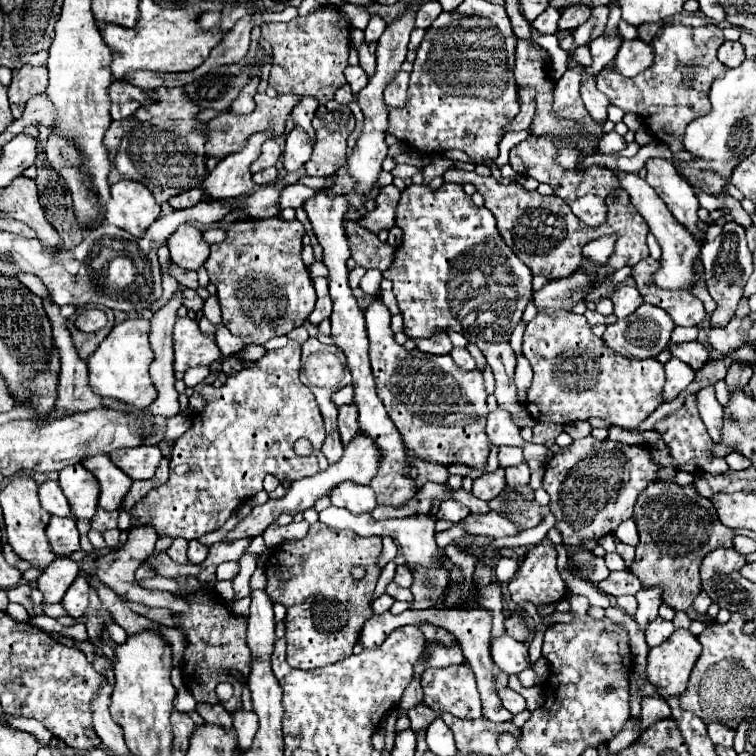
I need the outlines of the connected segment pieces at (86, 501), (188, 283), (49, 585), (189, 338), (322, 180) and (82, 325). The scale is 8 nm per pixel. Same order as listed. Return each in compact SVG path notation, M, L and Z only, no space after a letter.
M74 464L66 466L60 472L58 482L70 502L72 516L90 520L98 508L98 494L100 494L98 480L82 464Z
M168 262L168 274L170 274L170 276L174 276L174 278L176 278L182 286L186 286L186 288L192 288L192 290L196 290L196 288L198 288L198 276L196 276L196 272L182 270L182 268L172 266L172 264Z
M66 556L54 560L38 578L38 590L44 594L44 602L46 604L62 602L64 592L70 588L70 584L78 576L78 572L80 572L78 562L74 562Z
M178 318L174 326L174 352L176 352L176 362L174 362L174 372L176 378L182 380L184 372L194 366L208 366L220 358L220 350L216 346L214 336L204 334L198 328L196 320Z
M306 176L306 178L302 178L300 182L310 188L324 189L332 186L335 180L333 178Z
M86 310L76 318L76 328L84 332L94 332L106 326L106 314L102 310Z

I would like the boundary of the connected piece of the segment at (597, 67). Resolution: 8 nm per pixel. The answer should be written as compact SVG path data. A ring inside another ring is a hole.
M612 32L612 34L604 34L602 38L596 38L590 42L590 52L592 52L592 60L594 64L590 68L586 68L586 72L590 74L598 74L608 62L614 60L616 52L618 52L618 46L622 44L622 36L620 32Z

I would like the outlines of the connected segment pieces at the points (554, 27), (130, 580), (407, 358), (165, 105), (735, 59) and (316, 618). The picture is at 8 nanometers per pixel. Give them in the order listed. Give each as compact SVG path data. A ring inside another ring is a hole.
M546 8L534 22L532 26L540 32L540 34L556 34L558 32L558 18L560 18L560 12L558 8Z
M150 526L132 528L132 530L128 532L126 544L124 544L120 550L110 552L108 556L98 558L94 572L96 572L96 576L100 578L100 582L104 582L104 586L112 588L118 596L122 596L122 598L126 598L126 600L130 600L130 602L140 602L140 604L146 604L146 606L152 606L152 608L170 608L170 610L174 610L174 612L182 612L182 610L186 610L186 602L182 602L180 598L172 596L170 592L152 592L152 590L146 590L146 588L138 586L138 584L134 582L134 572L136 572L136 568L138 568L142 562L146 562L146 558L154 552L156 540L158 540L158 536L156 536L156 532L154 532Z
M378 300L368 306L364 316L378 398L382 398L382 404L408 448L428 462L444 466L464 464L484 470L490 442L484 430L488 394L482 374L478 370L458 368L448 354L432 356L396 344L390 326L392 315Z
M154 88L154 90L148 90L148 96L152 98L152 102L148 104L148 112L146 112L146 108L140 108L130 118L112 122L110 128L106 130L106 146L110 150L110 162L112 162L108 182L110 182L110 186L120 180L140 182L154 194L156 202L162 204L162 202L168 202L170 196L178 196L186 190L198 188L204 182L206 134L202 134L202 126L206 126L206 122L196 120L196 114L200 112L200 108L194 106L194 102L190 102L184 88Z
M724 42L718 50L718 60L722 60L728 68L736 68L744 62L744 48L740 42Z
M322 522L310 526L302 540L286 540L266 560L266 594L272 602L286 606L286 648L288 664L300 670L314 670L346 656L358 642L364 622L374 614L370 600L380 576L376 560L382 552L382 538L362 538L352 530L332 530ZM362 564L366 576L354 580L350 568Z

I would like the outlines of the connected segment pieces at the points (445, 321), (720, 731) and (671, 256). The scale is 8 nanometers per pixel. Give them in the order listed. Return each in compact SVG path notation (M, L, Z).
M444 182L438 190L430 186L416 186L410 184L402 192L402 198L396 208L396 226L402 228L404 238L402 244L396 248L396 256L392 266L382 272L394 288L394 296L398 300L402 318L404 318L404 332L408 338L430 338L436 332L460 332L468 338L468 342L476 344L478 350L484 354L488 366L496 378L496 400L506 412L510 412L514 424L518 428L534 428L536 422L530 418L518 398L516 398L516 384L514 384L514 368L516 368L516 354L510 346L510 334L516 324L522 320L526 304L532 298L532 272L528 266L502 242L498 234L496 222L490 210L480 208L472 202L472 198L462 190L462 184Z
M708 724L708 734L714 744L732 746L732 742L734 742L734 730L728 726L722 726L722 724Z
M618 172L618 176L620 176L622 188L630 194L632 204L644 216L650 232L656 236L656 240L662 248L662 268L654 274L654 284L658 284L660 288L670 288L670 290L678 290L678 288L690 290L692 286L696 286L698 274L694 270L694 264L698 260L698 250L702 248L702 240L694 238L694 234L690 234L680 222L674 222L674 216L670 214L670 210L666 210L666 204L658 198L658 194L652 190L652 186L648 182L644 182L638 174Z

